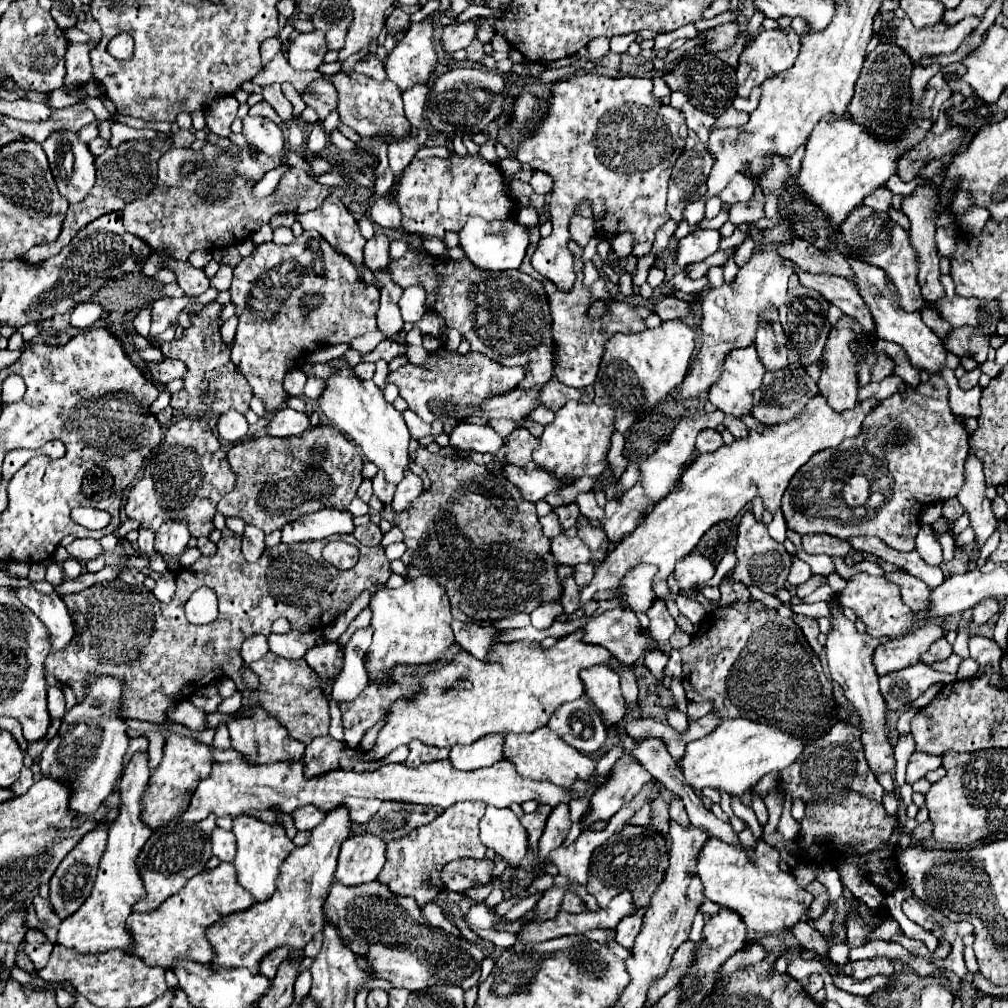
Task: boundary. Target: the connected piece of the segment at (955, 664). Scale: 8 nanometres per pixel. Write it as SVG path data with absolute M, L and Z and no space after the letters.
M953 653L950 657L948 657L948 659L942 662L929 664L929 666L938 672L955 674L958 670L961 660L962 660L961 657Z

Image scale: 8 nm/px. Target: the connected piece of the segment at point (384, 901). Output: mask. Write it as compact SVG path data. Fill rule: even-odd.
M334 881L322 911L326 921L340 931L342 941L352 953L368 959L370 977L390 981L393 987L420 991L450 979L450 983L468 991L480 979L480 965L484 961L482 947L446 933L440 927L432 927L414 899L394 895L378 881L356 887L346 887L340 881Z

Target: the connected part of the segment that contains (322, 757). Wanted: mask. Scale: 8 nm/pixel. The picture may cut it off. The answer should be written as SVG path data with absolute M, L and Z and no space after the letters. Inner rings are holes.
M330 735L316 737L312 743L306 745L306 751L302 755L304 777L312 779L338 769L340 755L344 753L344 749L346 749L346 743L340 743Z

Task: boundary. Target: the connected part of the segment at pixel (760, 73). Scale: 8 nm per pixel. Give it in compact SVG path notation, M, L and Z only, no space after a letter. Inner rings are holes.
M778 27L772 31L760 31L742 51L740 55L740 63L736 69L736 83L738 83L738 95L740 97L748 97L750 91L758 85L764 83L764 79L768 79L770 75L778 73L778 71L786 71L786 67L794 65L794 59L800 51L800 43L798 43L798 35L794 33L792 27Z

